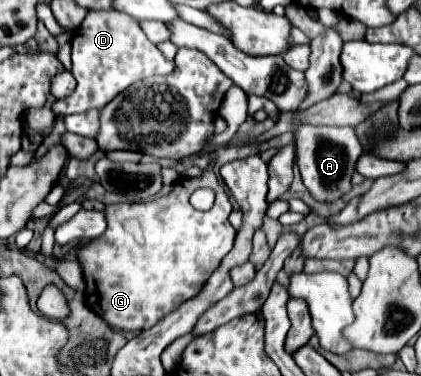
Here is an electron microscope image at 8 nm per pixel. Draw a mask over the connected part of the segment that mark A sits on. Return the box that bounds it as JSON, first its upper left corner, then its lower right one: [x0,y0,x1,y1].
[296,123,364,203]

